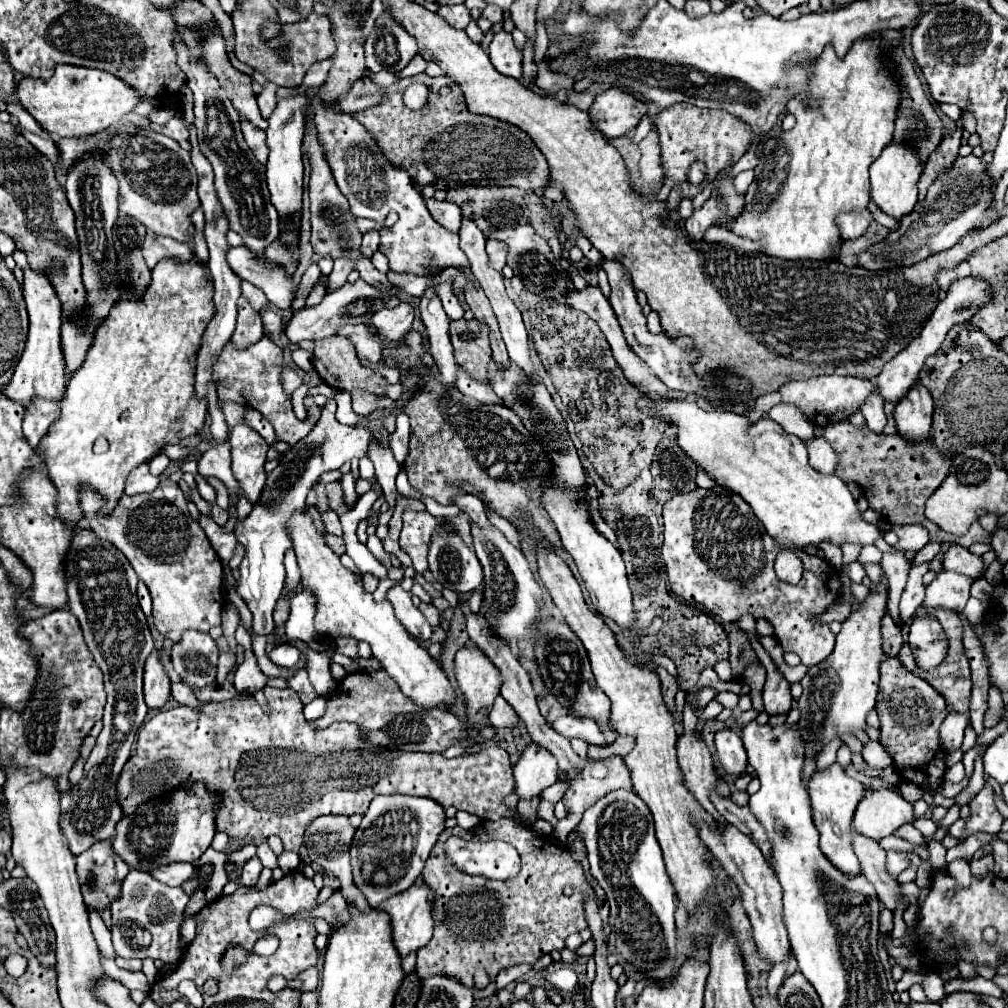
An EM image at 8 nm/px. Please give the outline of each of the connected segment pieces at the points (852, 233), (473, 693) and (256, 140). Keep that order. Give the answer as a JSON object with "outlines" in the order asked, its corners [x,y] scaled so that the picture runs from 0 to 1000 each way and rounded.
{"outlines":[[[[862,207],[858,209],[844,209],[840,213],[830,215],[830,223],[834,225],[834,235],[836,237],[850,237],[854,235],[860,225],[866,221],[866,213]]],[[[471,640],[459,642],[451,650],[451,674],[461,689],[461,715],[479,715],[495,689],[497,670]]],[[[239,118],[239,130],[241,130],[241,136],[243,136],[247,148],[251,150],[251,154],[259,163],[263,164],[267,153],[263,146],[263,132],[259,128],[251,126],[249,122],[243,122],[243,118]]]]}

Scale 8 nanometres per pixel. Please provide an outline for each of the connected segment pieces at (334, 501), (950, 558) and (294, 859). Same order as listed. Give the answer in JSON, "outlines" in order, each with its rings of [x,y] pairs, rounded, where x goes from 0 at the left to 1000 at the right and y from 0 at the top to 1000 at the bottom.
{"outlines":[[[[336,477],[324,479],[322,485],[326,487],[326,503],[328,503],[334,511],[346,507],[346,503],[344,503],[342,497],[340,497],[340,485],[338,485],[338,479],[336,479]]],[[[943,539],[939,549],[936,551],[936,566],[949,566],[949,568],[955,568],[955,570],[961,570],[961,572],[973,572],[975,566],[977,566],[977,561],[973,557],[971,551],[965,551],[961,545],[949,541],[949,539]]],[[[281,844],[277,848],[277,861],[281,862],[281,866],[293,866],[297,862],[297,854],[299,854],[299,848],[297,846]]]]}

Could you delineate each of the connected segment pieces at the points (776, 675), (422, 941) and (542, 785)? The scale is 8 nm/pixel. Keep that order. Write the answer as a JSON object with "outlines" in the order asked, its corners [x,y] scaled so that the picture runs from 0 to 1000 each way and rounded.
{"outlines":[[[[741,628],[741,630],[743,630],[747,646],[751,648],[753,656],[761,664],[761,676],[759,676],[759,682],[757,682],[759,707],[761,709],[781,709],[785,705],[785,701],[787,701],[787,691],[783,688],[783,676],[779,676],[777,670],[769,664],[767,656],[759,648],[759,644],[755,642],[751,630],[749,628]]],[[[410,878],[398,888],[384,892],[374,900],[388,910],[390,938],[398,949],[422,939],[430,926],[428,884],[422,878]]],[[[531,737],[529,741],[521,741],[515,755],[509,759],[509,771],[513,791],[527,795],[553,775],[553,755],[543,743]]]]}

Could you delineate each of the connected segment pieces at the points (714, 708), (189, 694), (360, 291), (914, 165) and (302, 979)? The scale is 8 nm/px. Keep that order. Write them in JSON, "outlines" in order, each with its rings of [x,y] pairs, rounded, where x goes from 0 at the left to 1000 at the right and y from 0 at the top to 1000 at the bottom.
{"outlines":[[[[705,695],[695,707],[693,707],[693,717],[691,717],[691,727],[697,723],[697,719],[699,719],[699,715],[703,715],[703,713],[707,713],[707,711],[711,711],[713,707],[717,705],[717,699],[713,699],[711,695]]],[[[170,678],[170,689],[178,699],[184,699],[184,701],[189,701],[189,703],[195,703],[195,701],[201,699],[201,695],[195,693],[193,686],[184,678]]],[[[354,277],[352,281],[342,281],[338,287],[324,291],[320,299],[313,305],[301,305],[297,307],[291,316],[283,324],[283,332],[289,340],[297,340],[301,336],[320,336],[326,332],[332,332],[332,324],[338,322],[354,322],[354,320],[368,320],[368,314],[382,305],[380,289],[362,281],[360,277]]],[[[888,142],[880,144],[880,148],[876,148],[874,156],[864,164],[864,197],[866,201],[880,213],[884,213],[886,217],[894,217],[898,213],[902,213],[906,209],[906,205],[910,203],[910,178],[914,174],[916,166],[914,162],[910,162],[910,156],[906,154],[906,150],[902,150],[900,146],[890,146]]],[[[314,957],[303,961],[293,973],[286,974],[286,979],[295,979],[297,983],[313,983],[314,981],[314,975],[316,975],[316,961]]]]}

